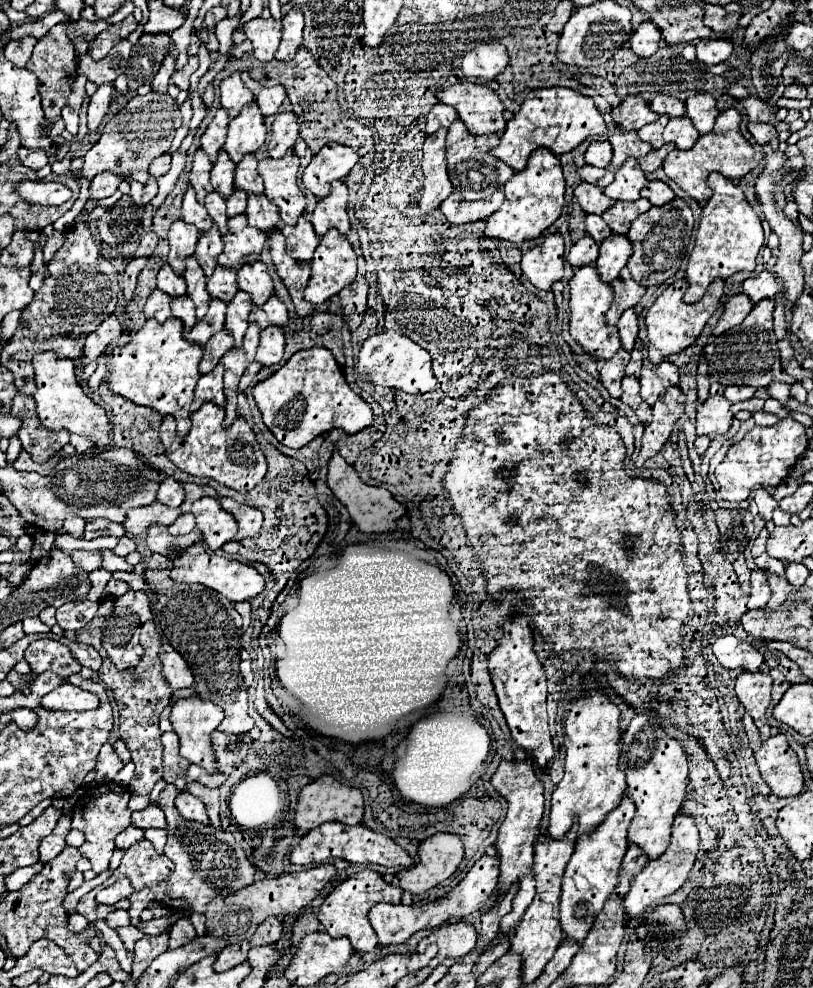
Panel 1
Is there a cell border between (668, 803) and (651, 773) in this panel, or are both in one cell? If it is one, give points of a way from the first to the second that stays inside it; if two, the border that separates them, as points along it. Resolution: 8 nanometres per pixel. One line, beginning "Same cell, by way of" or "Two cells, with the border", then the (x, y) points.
Same cell, by way of (662, 788)

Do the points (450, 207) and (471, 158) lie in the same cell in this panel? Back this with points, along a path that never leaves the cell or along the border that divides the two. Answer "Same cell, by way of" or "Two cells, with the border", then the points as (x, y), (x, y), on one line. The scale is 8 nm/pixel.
Two cells, with the border (453, 190), (460, 191), (464, 199), (473, 201), (486, 198), (493, 192), (502, 189)

